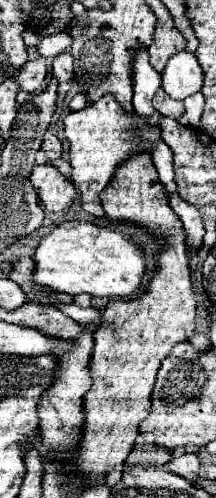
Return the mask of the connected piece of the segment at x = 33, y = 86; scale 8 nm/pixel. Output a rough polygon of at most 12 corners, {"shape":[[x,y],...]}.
{"shape":[[45,59],[27,61],[19,69],[23,91],[37,91],[47,79]]}

